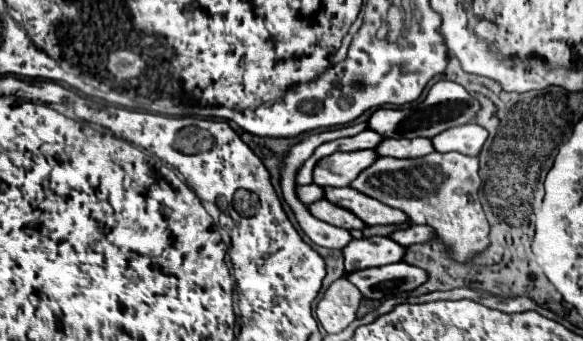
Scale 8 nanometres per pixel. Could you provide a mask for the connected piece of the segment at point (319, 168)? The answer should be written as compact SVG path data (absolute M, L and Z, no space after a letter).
M373 149L357 153L333 153L321 159L313 171L313 183L319 187L347 187L363 169L375 161Z

